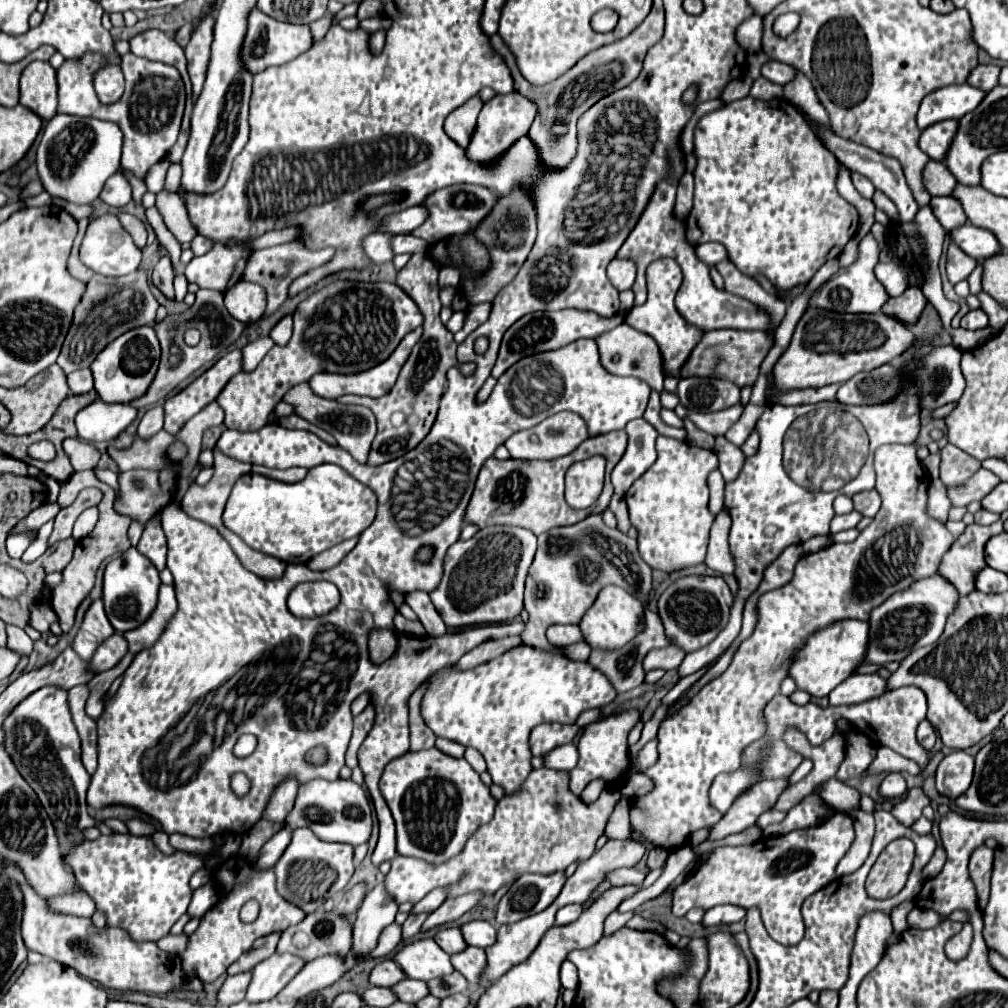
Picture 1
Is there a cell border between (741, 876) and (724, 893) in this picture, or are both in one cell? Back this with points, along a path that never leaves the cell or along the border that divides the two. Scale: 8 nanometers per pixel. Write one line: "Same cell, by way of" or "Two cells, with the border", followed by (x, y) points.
Same cell, by way of (733, 895)

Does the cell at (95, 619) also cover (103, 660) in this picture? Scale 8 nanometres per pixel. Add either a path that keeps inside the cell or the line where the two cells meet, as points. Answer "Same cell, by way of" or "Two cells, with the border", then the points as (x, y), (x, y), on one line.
Two cells, with the border (89, 662), (94, 657), (100, 644), (118, 632)

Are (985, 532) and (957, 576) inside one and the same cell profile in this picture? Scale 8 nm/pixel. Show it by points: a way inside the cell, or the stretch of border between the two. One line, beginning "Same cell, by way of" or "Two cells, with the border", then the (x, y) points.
Same cell, by way of (967, 553)

